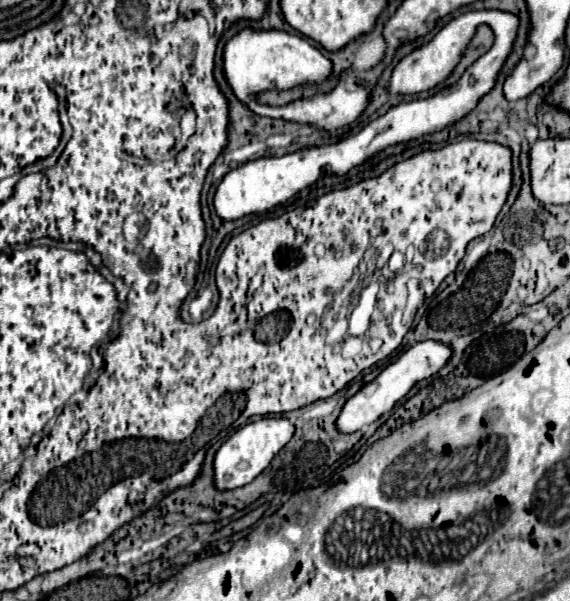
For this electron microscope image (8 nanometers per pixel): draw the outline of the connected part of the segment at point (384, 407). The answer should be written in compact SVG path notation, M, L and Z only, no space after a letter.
M426 340L426 342L414 344L398 360L394 360L390 366L386 366L372 382L362 386L354 396L350 396L346 400L346 404L340 410L340 416L336 418L336 430L342 434L366 430L374 420L378 420L382 414L390 412L394 408L394 404L400 398L404 398L418 380L424 380L424 378L436 374L448 362L448 358L450 358L450 348L442 342Z

